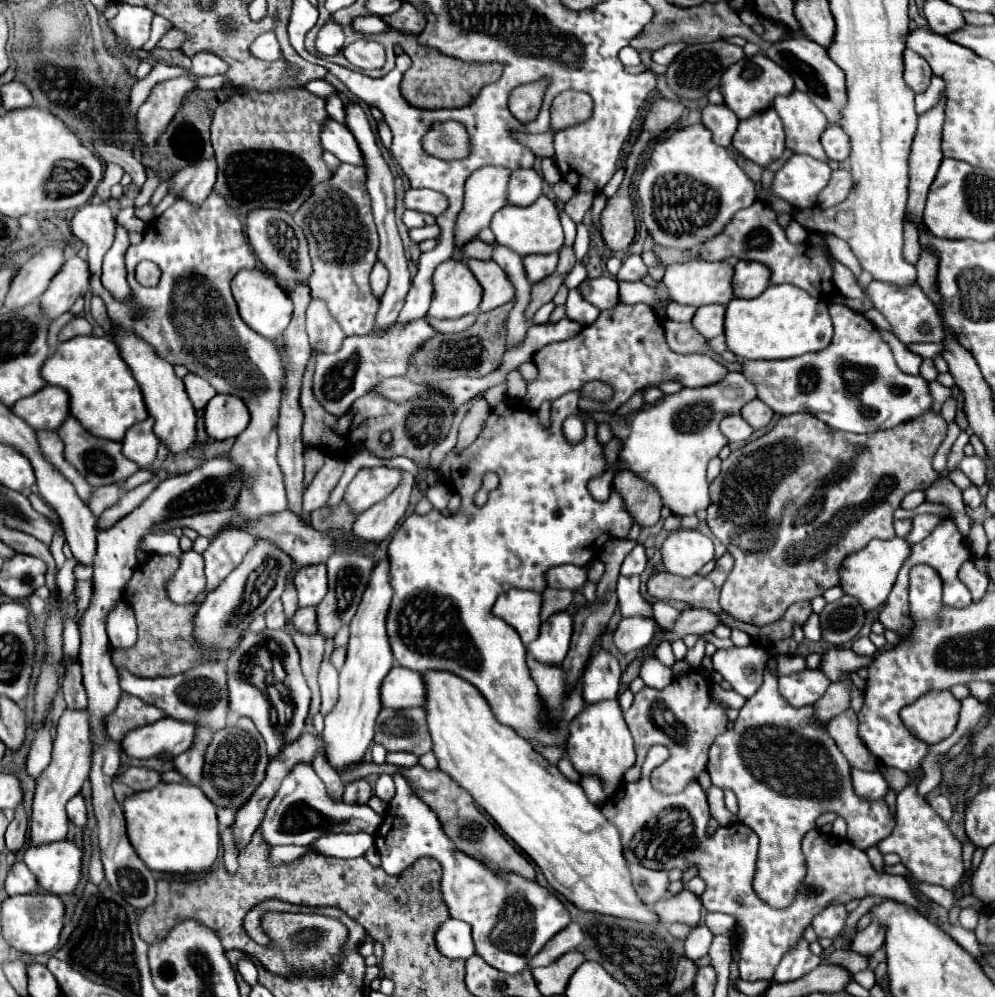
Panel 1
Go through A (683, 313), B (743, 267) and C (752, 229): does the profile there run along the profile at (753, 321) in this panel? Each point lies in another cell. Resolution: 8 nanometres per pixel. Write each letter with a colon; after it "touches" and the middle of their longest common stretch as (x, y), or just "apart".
A: apart
B: touches (752, 297)
C: touches (801, 289)

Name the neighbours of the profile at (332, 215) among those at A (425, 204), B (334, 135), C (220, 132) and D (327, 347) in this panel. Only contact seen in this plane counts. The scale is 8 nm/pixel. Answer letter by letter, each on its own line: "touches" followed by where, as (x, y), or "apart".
A: apart
B: touches (353, 164)
C: touches (311, 193)
D: touches (330, 314)

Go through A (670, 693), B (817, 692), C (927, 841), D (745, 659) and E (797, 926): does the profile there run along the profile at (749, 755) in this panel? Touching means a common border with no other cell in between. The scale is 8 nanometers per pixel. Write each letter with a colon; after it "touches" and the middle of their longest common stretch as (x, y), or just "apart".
A: touches (711, 746)
B: touches (787, 700)
C: touches (891, 831)
D: touches (761, 682)
E: touches (755, 864)

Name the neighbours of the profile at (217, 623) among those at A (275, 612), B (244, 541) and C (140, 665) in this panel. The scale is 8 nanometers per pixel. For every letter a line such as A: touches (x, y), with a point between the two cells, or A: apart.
A: touches (271, 605)
B: touches (231, 570)
C: touches (203, 644)

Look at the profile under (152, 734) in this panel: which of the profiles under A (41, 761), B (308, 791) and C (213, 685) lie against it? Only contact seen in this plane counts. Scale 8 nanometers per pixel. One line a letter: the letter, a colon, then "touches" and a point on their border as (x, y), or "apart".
A: apart
B: apart
C: touches (194, 733)

